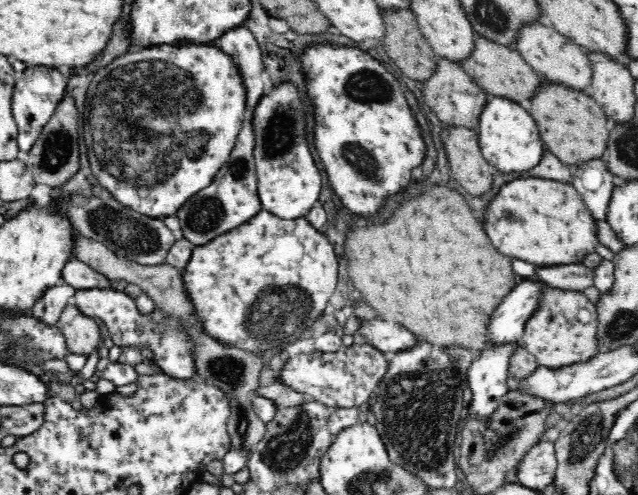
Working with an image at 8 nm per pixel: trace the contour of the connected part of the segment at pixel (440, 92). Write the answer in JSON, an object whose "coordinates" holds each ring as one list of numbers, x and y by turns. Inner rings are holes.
{"coordinates":[[442,56,438,58,434,74,430,78,420,81,424,102,430,106,431,111,447,124,467,126,476,129,479,114,486,104,489,96,481,87,473,81,473,78,453,60]]}

